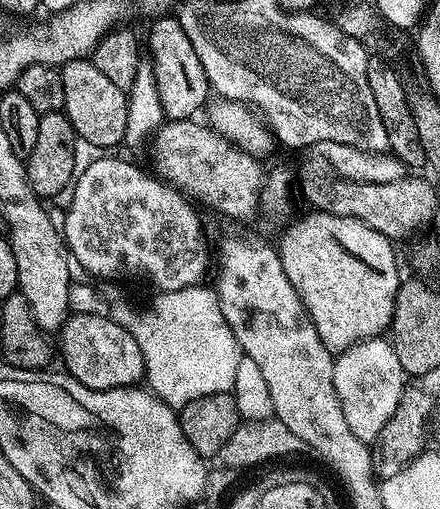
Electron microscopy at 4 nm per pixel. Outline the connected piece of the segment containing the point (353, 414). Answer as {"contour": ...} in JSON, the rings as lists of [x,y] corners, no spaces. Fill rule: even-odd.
{"contour":[[[389,338],[366,339],[341,352],[344,356],[344,418],[358,423],[356,437],[367,445],[380,437],[384,425],[396,413],[404,390],[404,372]]]}

